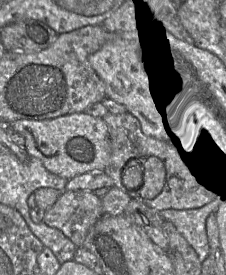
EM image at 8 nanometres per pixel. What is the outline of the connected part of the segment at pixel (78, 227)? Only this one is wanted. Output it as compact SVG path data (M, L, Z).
M65 190L57 201L46 210L43 223L59 229L77 247L82 247L84 240L94 224L104 215L101 196L86 190Z

